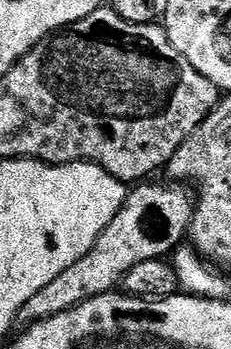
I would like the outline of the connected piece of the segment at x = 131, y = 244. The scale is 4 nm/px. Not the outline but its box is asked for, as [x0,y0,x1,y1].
[19,182,197,322]

